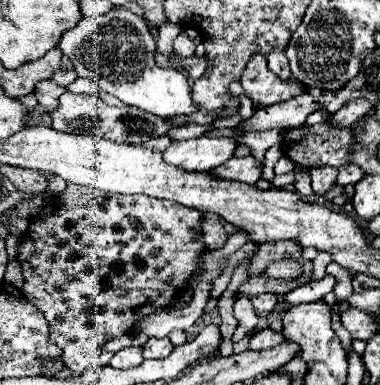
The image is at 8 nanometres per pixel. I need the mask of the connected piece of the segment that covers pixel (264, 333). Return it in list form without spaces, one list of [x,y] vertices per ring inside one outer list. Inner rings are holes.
[[[263,328],[259,330],[257,334],[251,336],[251,342],[249,342],[249,348],[251,350],[265,350],[265,348],[273,348],[277,344],[281,344],[285,338],[281,332],[275,332],[271,328]]]

